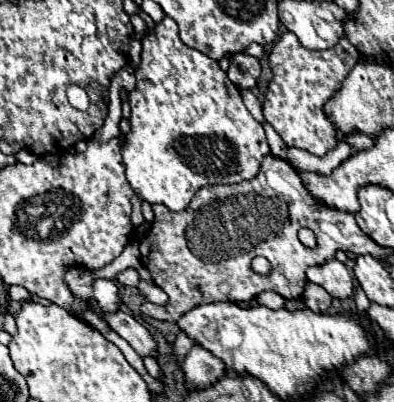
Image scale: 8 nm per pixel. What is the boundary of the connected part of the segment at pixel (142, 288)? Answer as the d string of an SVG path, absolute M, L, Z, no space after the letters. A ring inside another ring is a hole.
M139 280L139 286L137 290L141 292L141 296L153 304L163 304L167 302L167 294L163 294L163 290L151 282L145 282L145 280Z

